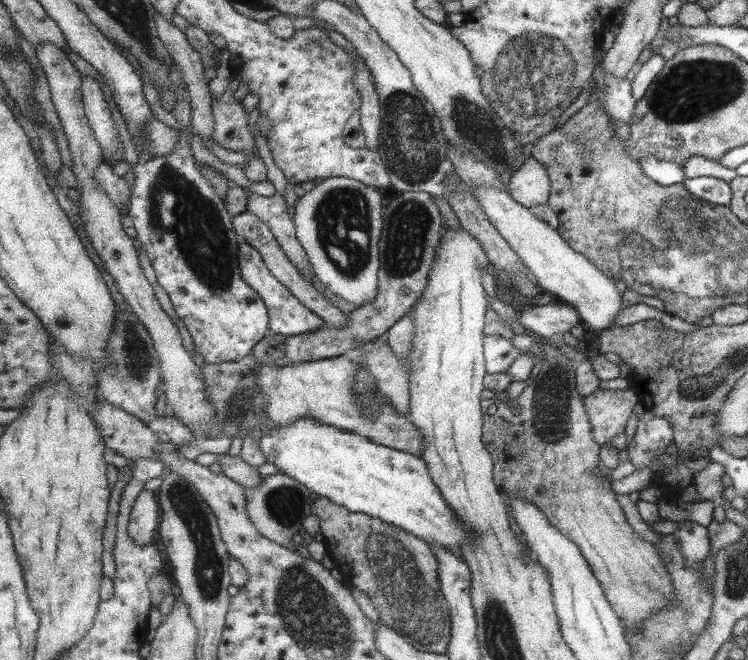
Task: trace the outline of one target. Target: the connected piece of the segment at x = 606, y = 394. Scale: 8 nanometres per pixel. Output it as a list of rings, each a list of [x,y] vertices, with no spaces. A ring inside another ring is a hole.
[[[597,388],[583,397],[582,402],[595,444],[605,446],[623,433],[625,422],[631,416],[631,408],[637,404],[637,396],[629,388]]]

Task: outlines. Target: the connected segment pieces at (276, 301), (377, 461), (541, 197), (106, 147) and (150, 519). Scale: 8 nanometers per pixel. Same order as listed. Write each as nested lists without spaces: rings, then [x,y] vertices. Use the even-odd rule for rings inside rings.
[[[242,241],[238,243],[238,267],[239,272],[242,274],[242,280],[265,302],[271,332],[283,336],[293,336],[315,331],[325,325],[319,316],[315,316],[313,312],[307,310],[307,308],[275,280],[271,272],[267,270],[267,266],[263,264],[259,252],[251,248],[251,245]]]
[[[303,417],[292,424],[270,429],[267,434],[261,435],[258,444],[259,450],[265,456],[265,462],[270,462],[285,476],[300,482],[314,493],[314,497],[325,497],[333,504],[339,504],[351,512],[377,517],[387,524],[395,525],[419,537],[419,540],[426,541],[429,545],[447,549],[451,554],[457,555],[457,558],[463,558],[461,547],[471,543],[473,539],[471,532],[461,530],[461,527],[465,526],[461,524],[461,520],[455,518],[455,512],[443,500],[442,493],[430,478],[426,463],[411,453],[375,444],[364,436],[322,424],[311,417]]]
[[[527,156],[523,164],[511,176],[506,190],[514,201],[527,209],[536,204],[545,204],[550,196],[548,176],[545,167]]]
[[[81,76],[82,105],[89,121],[95,140],[102,148],[103,159],[108,158],[116,149],[119,141],[111,112],[103,99],[100,84],[90,76]]]
[[[141,491],[135,504],[131,505],[130,522],[127,526],[127,537],[135,545],[151,544],[151,536],[158,528],[157,502],[152,491]]]

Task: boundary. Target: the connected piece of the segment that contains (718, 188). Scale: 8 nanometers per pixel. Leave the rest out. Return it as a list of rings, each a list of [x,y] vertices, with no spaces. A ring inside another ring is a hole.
[[[699,176],[698,178],[684,178],[681,184],[699,200],[718,204],[718,206],[728,206],[729,204],[731,190],[723,180]]]

